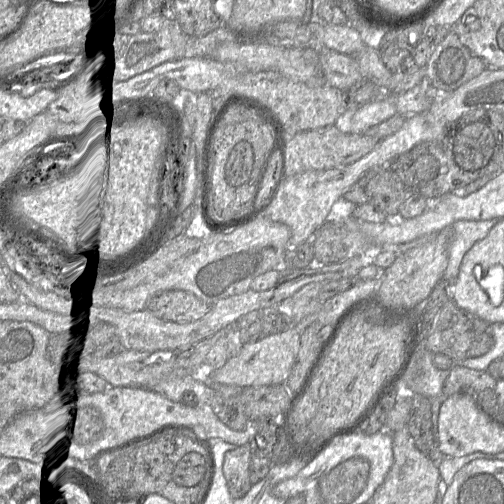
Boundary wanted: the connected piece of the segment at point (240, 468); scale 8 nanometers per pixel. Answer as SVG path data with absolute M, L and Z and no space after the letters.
M248 445L238 446L224 456L223 474L230 495L233 498L242 498L250 490L249 466L251 451Z

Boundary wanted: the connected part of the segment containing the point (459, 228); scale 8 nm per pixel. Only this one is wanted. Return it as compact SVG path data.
M499 219L459 220L451 226L451 240L448 246L448 264L442 282L450 284L458 276L464 255L478 241L484 239Z

